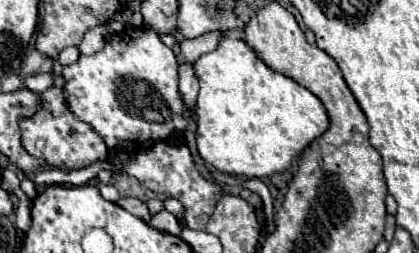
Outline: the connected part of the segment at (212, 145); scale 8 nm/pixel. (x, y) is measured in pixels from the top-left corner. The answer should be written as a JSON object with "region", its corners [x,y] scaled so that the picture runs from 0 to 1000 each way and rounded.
{"region":[[[544,142],[530,150],[525,182],[511,206],[482,213],[473,229],[468,292],[477,308],[477,372],[468,403],[473,601],[496,648],[506,648],[525,680],[578,688],[592,704],[635,704],[668,688],[697,664],[697,648],[711,640],[726,585],[735,585],[754,545],[764,545],[788,498],[773,411],[697,308],[640,269],[601,206],[601,190],[592,190],[582,158]]]}

